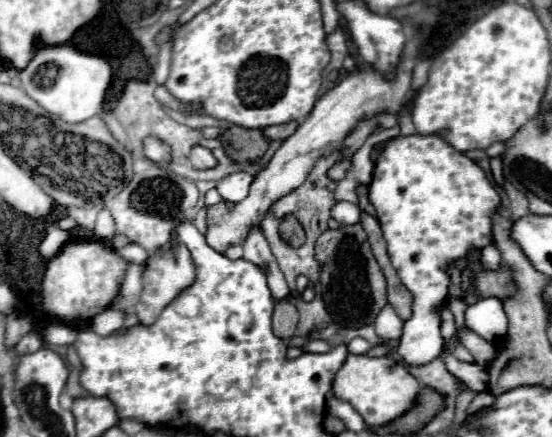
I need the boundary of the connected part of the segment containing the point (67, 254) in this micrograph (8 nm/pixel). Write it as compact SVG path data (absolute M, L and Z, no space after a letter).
M101 240L67 242L61 252L47 262L39 286L41 308L63 322L71 322L71 326L75 328L89 324L99 312L103 312L113 302L123 284L125 270L127 260Z

